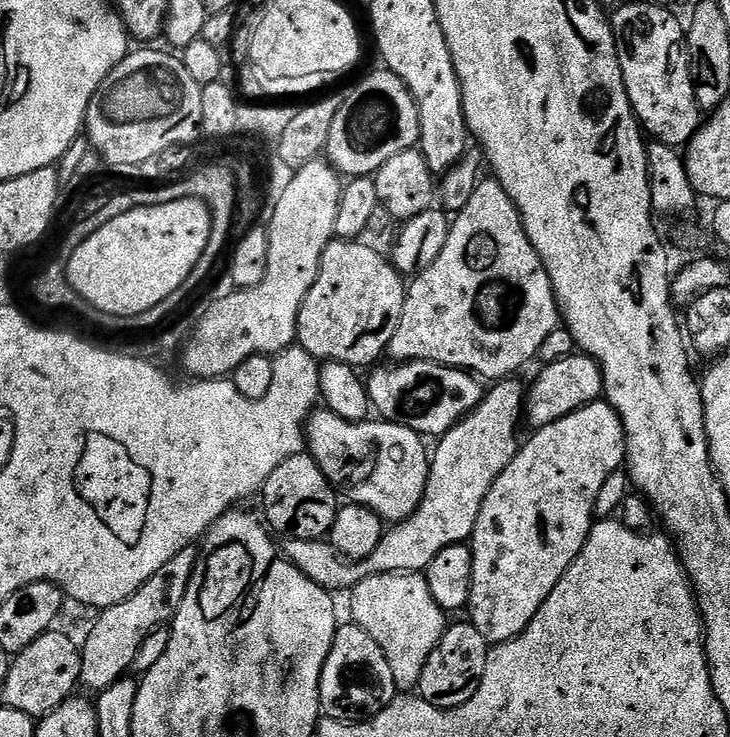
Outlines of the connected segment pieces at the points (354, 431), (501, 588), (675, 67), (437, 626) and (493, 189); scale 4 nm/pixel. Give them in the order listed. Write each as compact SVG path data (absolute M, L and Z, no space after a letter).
M321 407L319 410L313 411L311 415L309 415L306 425L307 451L316 459L318 466L322 470L322 474L326 474L326 478L332 483L337 493L349 504L360 504L363 508L374 510L374 514L378 514L380 519L385 522L399 522L405 520L420 509L422 494L426 490L426 482L428 481L430 471L430 452L429 449L424 449L424 444L426 444L425 437L419 436L414 430L410 430L401 424L391 424L388 420L383 418L369 418L367 420L359 420L358 422L350 422L346 418L338 418L338 414L334 414L326 407Z
M603 399L582 406L582 410L576 410L574 414L566 414L566 418L562 418L545 428L535 429L531 434L533 436L529 440L525 439L521 443L520 451L516 453L516 460L510 462L510 466L506 466L506 470L502 470L502 474L486 494L486 498L482 502L482 510L478 514L478 522L474 526L474 534L470 541L474 574L470 582L470 598L468 599L466 615L468 615L467 619L478 630L478 634L482 634L482 638L486 638L489 645L492 646L512 640L516 636L521 636L526 630L526 626L530 626L530 622L538 614L538 610L542 610L542 602L546 602L546 598L550 598L550 594L554 590L554 586L558 586L562 574L566 574L566 570L570 570L574 558L578 558L581 550L588 545L588 535L592 533L594 517L597 515L597 513L595 514L596 499L599 498L600 491L607 486L608 479L619 468L621 471L622 465L626 460L624 427L620 421L620 416L613 410L611 404Z
M624 4L616 13L611 13L610 23L612 31L619 34L618 40L622 47L618 55L622 78L641 129L653 141L669 144L674 149L687 145L693 134L700 129L702 113L696 101L696 83L692 81L692 64L688 61L685 25L679 24L675 14L667 12L660 4Z
M382 574L363 580L357 588L351 589L351 619L378 646L382 646L382 654L386 654L386 662L390 662L390 674L394 674L394 682L401 693L408 694L419 689L422 678L422 666L426 666L426 658L438 646L446 627L446 614L434 602L434 594L430 594L430 586L423 575Z
M495 178L481 179L477 183L476 189L466 202L463 209L455 213L448 229L448 241L446 246L442 246L442 254L430 262L426 270L417 272L411 277L404 293L404 305L402 306L402 318L398 322L398 330L394 330L394 338L390 338L388 343L387 355L393 356L393 361L407 362L410 360L431 360L434 364L444 364L448 368L463 368L465 372L471 372L477 377L485 378L489 376L489 381L499 382L505 378L512 378L517 375L523 364L528 364L531 360L535 361L540 355L542 342L546 342L546 337L550 335L555 328L561 327L562 317L560 308L556 304L556 295L552 289L552 279L530 238L524 233L524 223L520 217L520 212L514 206L510 194L496 181Z

